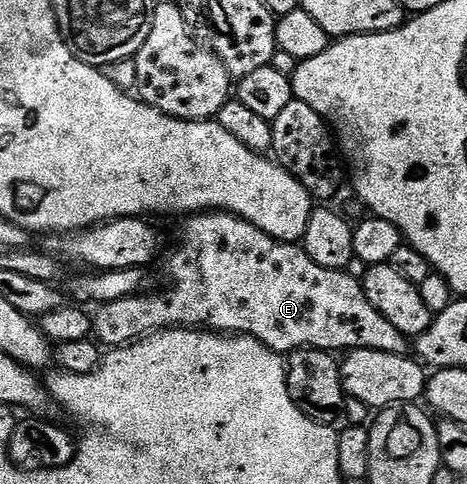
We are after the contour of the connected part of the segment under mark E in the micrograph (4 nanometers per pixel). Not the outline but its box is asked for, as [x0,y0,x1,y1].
[93,212,407,356]

